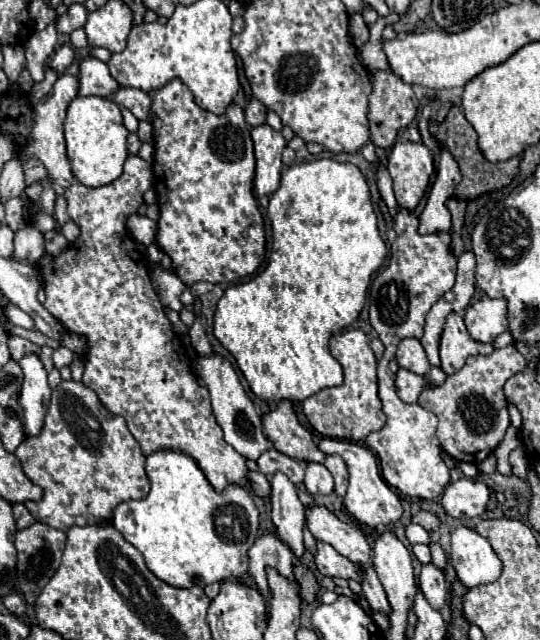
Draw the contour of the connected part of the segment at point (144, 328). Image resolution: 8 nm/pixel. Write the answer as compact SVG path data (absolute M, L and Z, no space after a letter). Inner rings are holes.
M129 155L129 159L125 161L123 175L113 183L95 189L85 187L81 183L73 183L65 191L67 211L71 219L79 225L81 235L61 255L45 253L37 261L37 269L41 273L47 297L43 307L63 325L65 331L83 335L87 339L83 385L93 389L99 401L111 413L121 415L127 421L127 427L141 445L145 457L165 449L183 451L199 463L199 469L205 473L207 481L215 487L215 491L225 491L231 483L247 489L249 469L245 457L225 443L223 431L211 411L209 391L197 383L197 375L191 371L189 359L181 349L171 321L167 319L163 305L151 285L145 257L137 251L133 239L127 235L125 229L127 217L139 209L139 205L143 203L143 195L151 187L151 183L151 163L143 161L141 157Z

